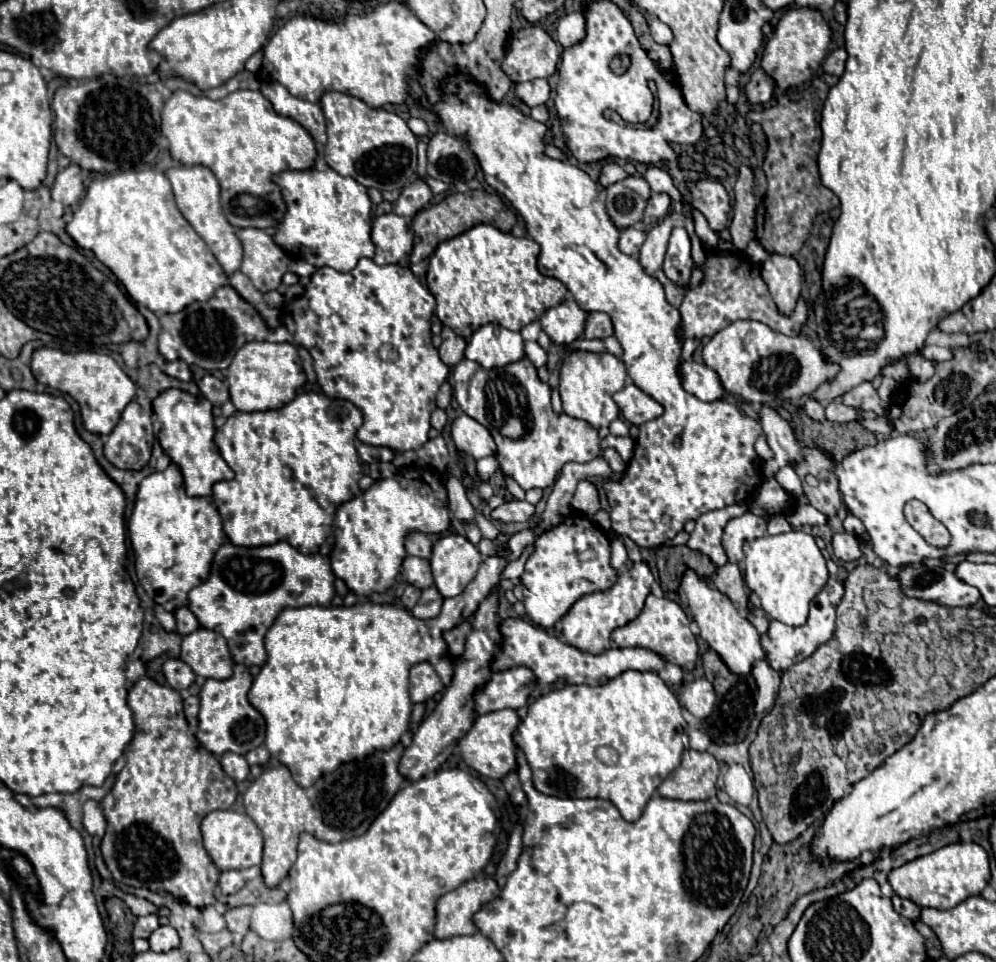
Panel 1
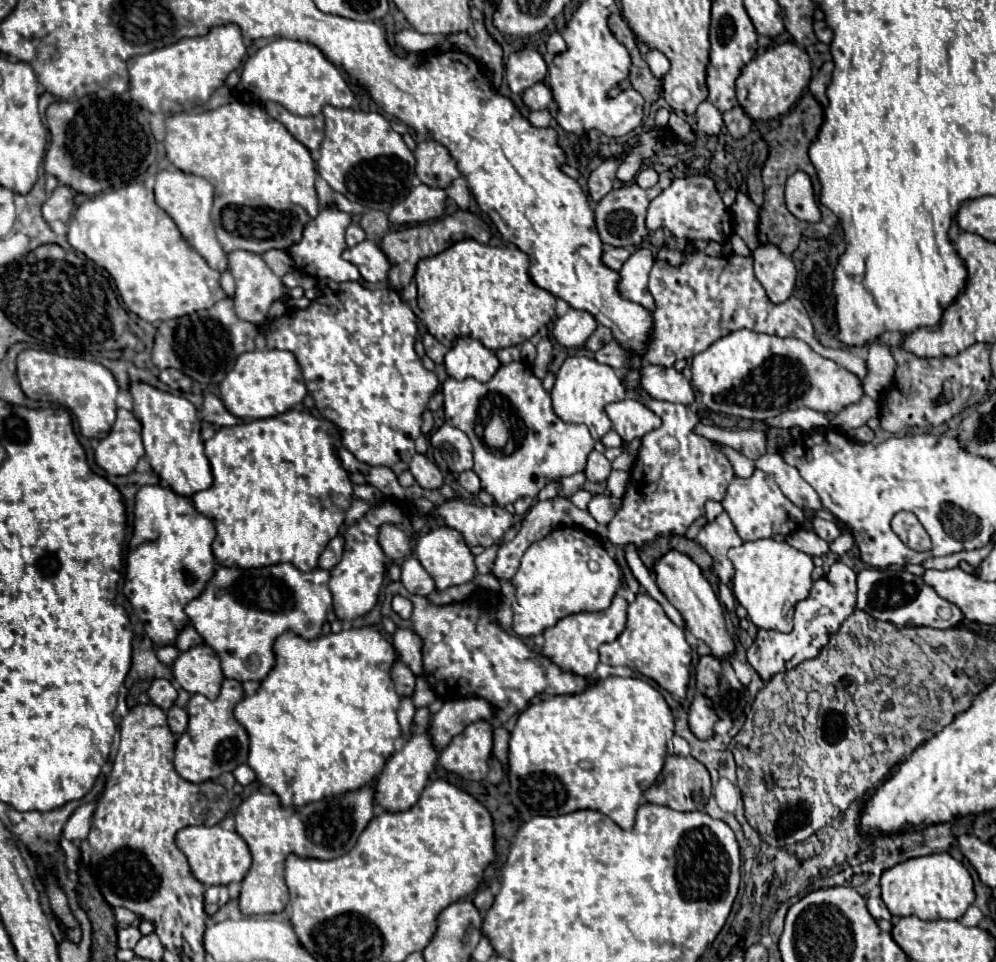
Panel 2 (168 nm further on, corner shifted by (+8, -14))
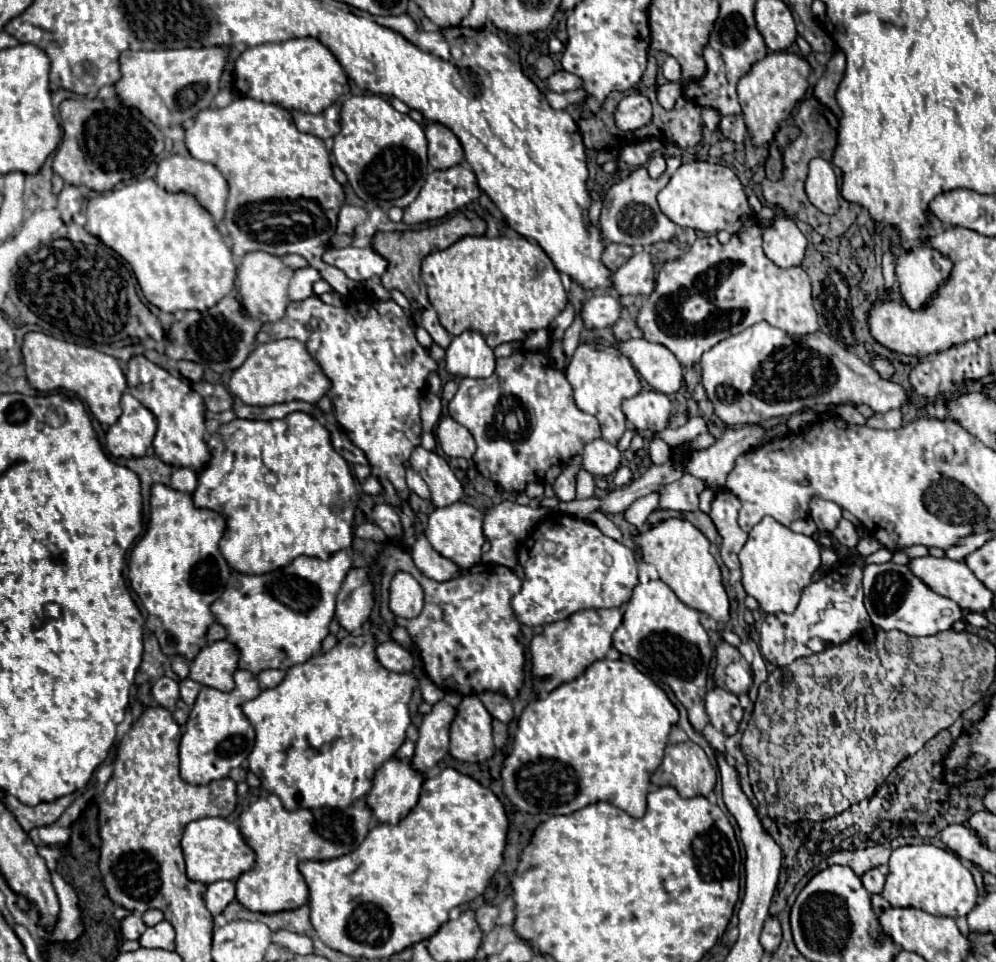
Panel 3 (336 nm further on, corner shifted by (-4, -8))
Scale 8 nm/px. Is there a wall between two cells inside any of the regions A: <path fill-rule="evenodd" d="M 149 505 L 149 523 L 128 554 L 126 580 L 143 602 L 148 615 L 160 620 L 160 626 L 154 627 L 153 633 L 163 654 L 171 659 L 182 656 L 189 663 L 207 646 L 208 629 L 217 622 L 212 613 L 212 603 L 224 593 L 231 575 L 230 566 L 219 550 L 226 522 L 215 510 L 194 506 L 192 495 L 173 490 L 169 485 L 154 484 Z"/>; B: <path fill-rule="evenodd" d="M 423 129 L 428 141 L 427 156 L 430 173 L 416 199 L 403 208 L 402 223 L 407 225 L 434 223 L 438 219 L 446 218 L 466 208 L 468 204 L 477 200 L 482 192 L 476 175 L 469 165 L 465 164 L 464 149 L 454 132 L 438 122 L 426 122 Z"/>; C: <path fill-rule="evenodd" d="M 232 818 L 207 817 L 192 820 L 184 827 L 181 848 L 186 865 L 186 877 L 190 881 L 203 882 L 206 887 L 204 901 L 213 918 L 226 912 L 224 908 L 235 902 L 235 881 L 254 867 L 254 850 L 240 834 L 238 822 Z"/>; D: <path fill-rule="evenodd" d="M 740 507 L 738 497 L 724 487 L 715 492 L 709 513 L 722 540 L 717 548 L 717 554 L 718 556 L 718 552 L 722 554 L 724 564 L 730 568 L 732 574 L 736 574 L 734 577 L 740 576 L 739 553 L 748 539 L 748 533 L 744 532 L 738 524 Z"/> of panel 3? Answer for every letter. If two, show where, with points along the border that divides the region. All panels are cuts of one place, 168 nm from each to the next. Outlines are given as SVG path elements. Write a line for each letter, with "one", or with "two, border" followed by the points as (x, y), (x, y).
A: one
B: two, border (464, 164), (456, 163), (445, 169), (433, 168), (430, 170)
C: two, border (234, 882), (229, 879), (219, 879), (206, 884)
D: one

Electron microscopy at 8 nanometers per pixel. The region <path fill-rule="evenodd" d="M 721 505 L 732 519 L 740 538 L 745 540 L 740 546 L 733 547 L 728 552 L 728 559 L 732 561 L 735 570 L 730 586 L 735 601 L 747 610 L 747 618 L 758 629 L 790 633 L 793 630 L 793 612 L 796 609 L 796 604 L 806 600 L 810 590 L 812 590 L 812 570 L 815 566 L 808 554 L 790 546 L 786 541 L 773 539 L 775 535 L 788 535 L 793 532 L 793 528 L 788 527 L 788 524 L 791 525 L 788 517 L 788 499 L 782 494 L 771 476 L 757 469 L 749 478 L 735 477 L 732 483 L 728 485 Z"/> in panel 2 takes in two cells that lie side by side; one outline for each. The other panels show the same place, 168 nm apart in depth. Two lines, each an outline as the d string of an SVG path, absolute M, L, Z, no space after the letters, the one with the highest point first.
M759 469L749 478L735 477L728 485L721 505L732 519L736 532L742 540L755 541L793 532L793 528L788 527L788 524L791 525L788 517L788 499L772 477Z
M773 537L744 541L740 546L733 547L728 552L728 559L734 565L734 576L731 580L731 591L735 601L747 610L747 618L761 630L775 630L780 633L790 633L793 630L793 612L796 604L808 598L812 590L812 570L814 564L811 556L790 546L786 541L776 541Z

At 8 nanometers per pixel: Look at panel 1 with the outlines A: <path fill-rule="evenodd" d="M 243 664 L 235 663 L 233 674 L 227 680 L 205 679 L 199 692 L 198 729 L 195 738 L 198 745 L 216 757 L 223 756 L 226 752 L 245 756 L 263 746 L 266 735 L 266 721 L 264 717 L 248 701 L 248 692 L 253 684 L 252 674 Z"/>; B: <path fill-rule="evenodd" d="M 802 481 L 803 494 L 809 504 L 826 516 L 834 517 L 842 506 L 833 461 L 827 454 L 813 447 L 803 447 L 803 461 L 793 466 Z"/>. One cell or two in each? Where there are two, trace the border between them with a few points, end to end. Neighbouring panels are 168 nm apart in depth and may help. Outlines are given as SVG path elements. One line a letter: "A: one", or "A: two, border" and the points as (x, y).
A: one
B: one

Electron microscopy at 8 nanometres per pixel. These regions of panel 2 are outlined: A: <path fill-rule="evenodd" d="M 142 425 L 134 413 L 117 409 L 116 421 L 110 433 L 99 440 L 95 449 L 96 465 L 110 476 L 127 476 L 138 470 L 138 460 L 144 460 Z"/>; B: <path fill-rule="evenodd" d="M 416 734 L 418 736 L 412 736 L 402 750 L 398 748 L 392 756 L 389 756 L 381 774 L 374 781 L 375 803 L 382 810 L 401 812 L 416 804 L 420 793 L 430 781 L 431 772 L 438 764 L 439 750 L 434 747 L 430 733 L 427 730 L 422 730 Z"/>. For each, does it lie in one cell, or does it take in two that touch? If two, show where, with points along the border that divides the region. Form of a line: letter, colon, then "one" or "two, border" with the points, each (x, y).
A: one
B: one

